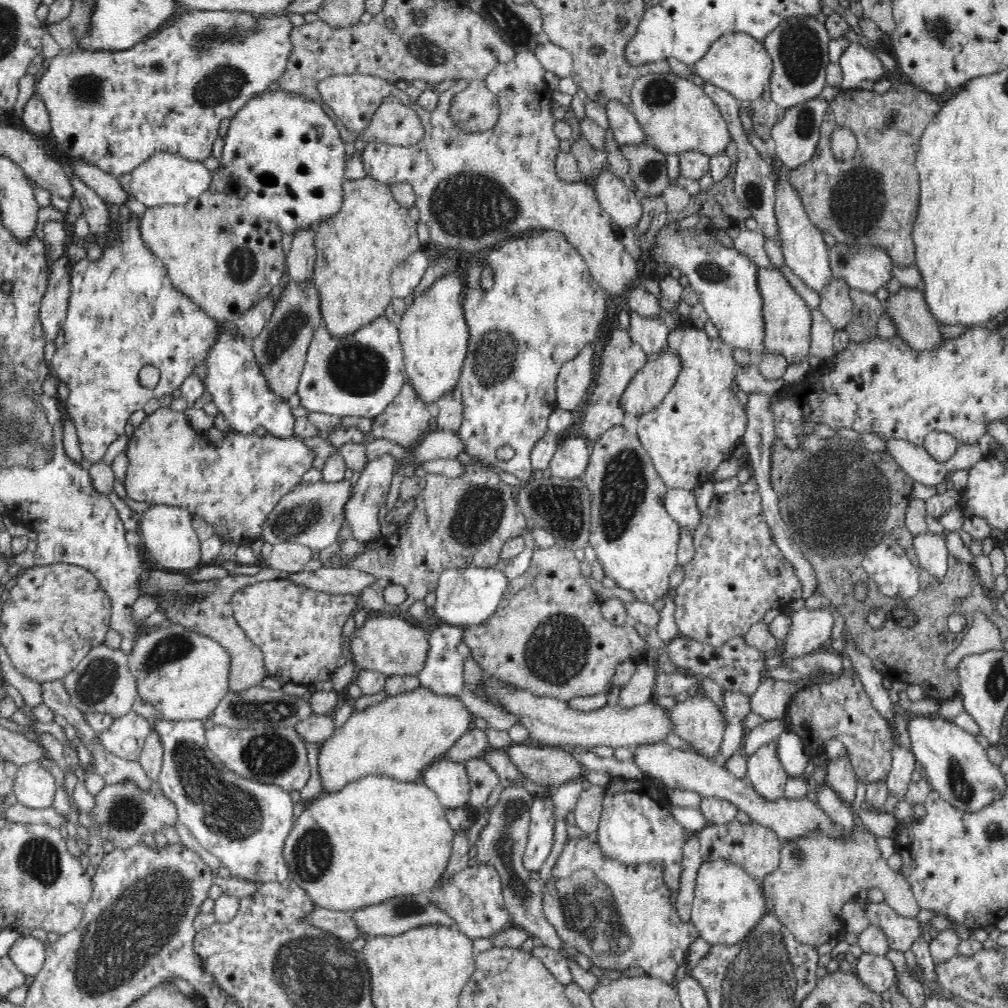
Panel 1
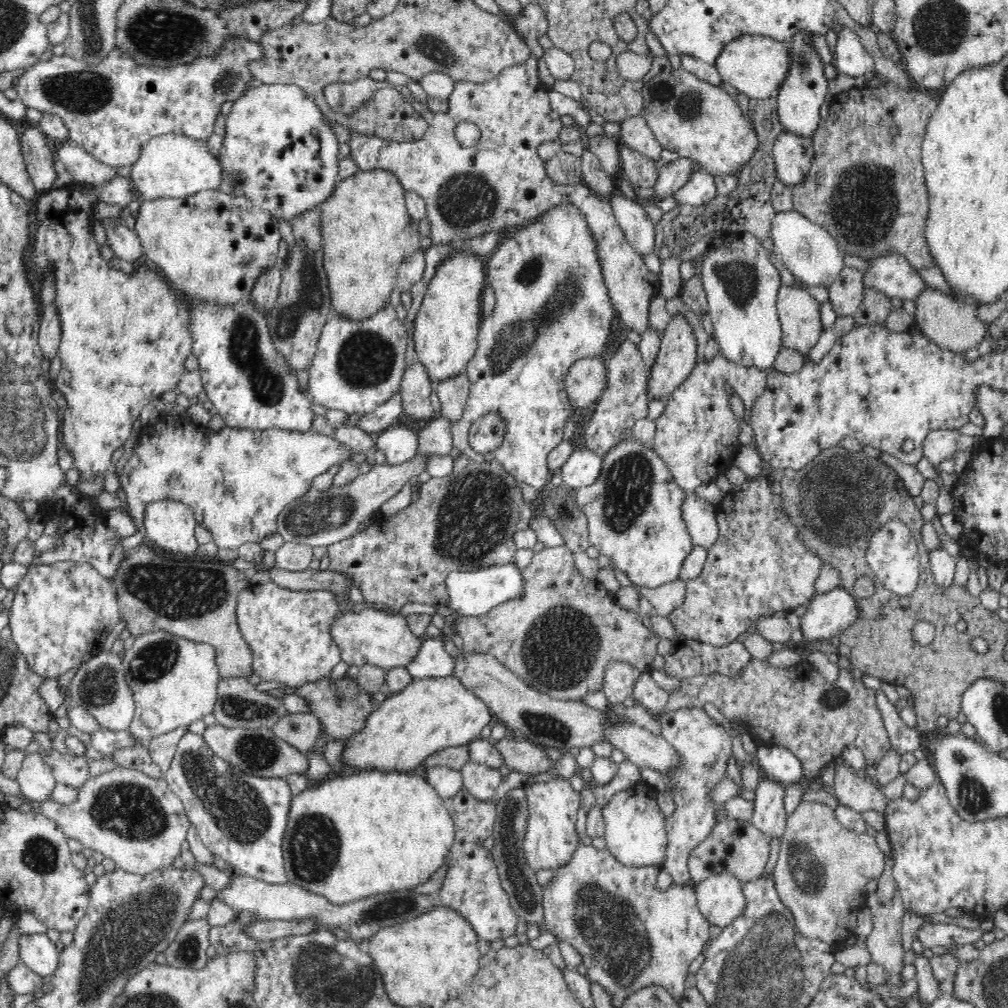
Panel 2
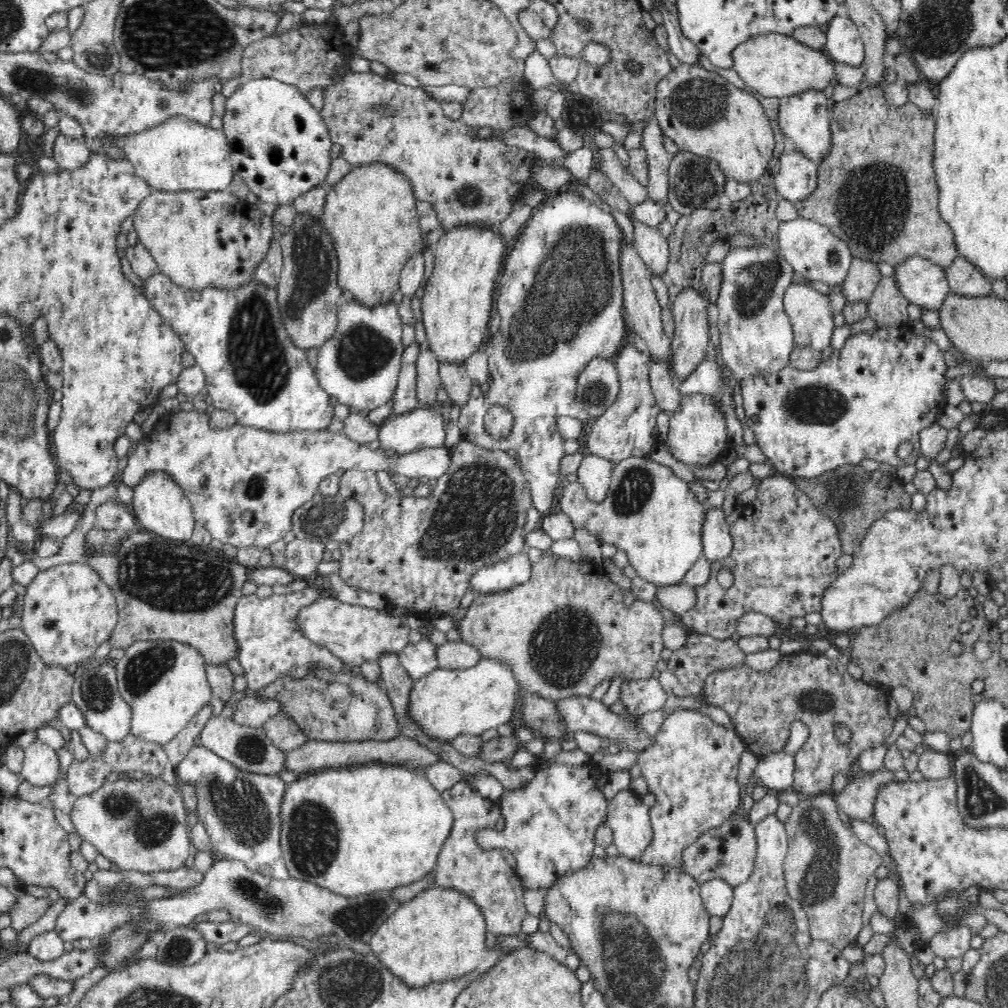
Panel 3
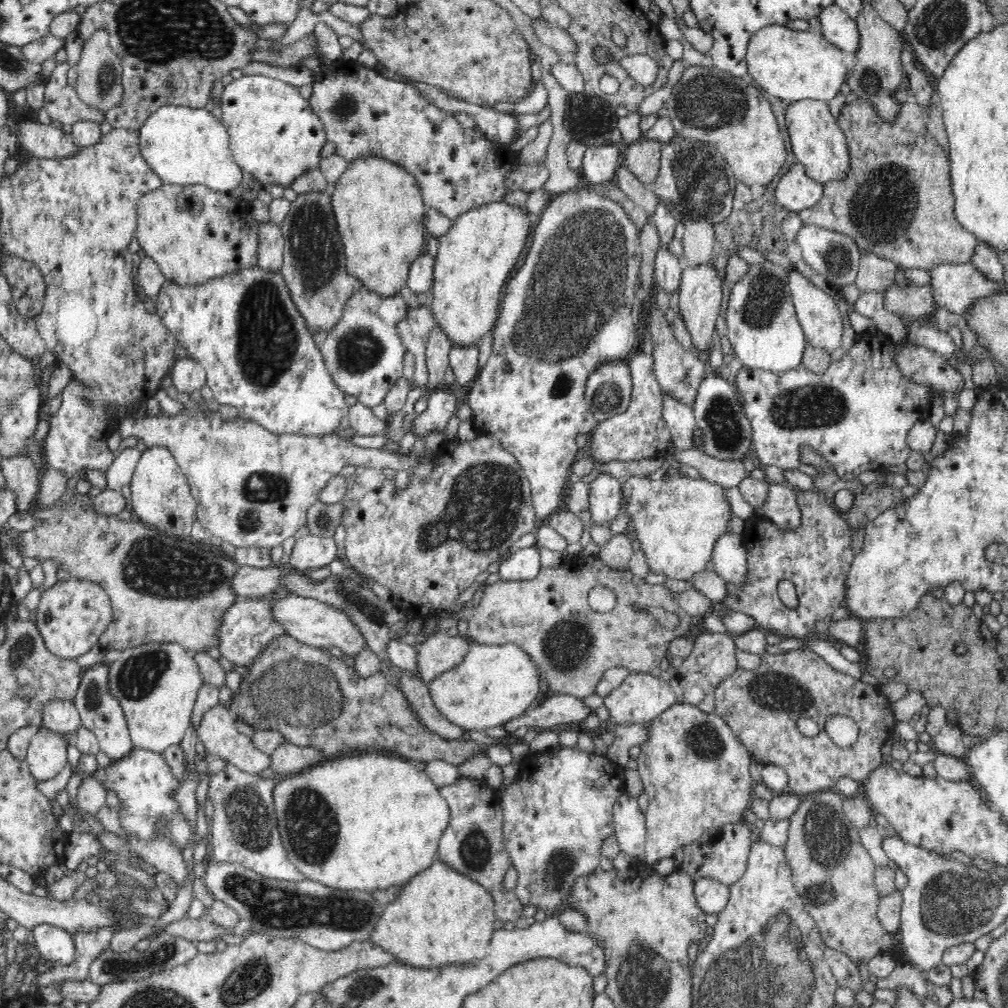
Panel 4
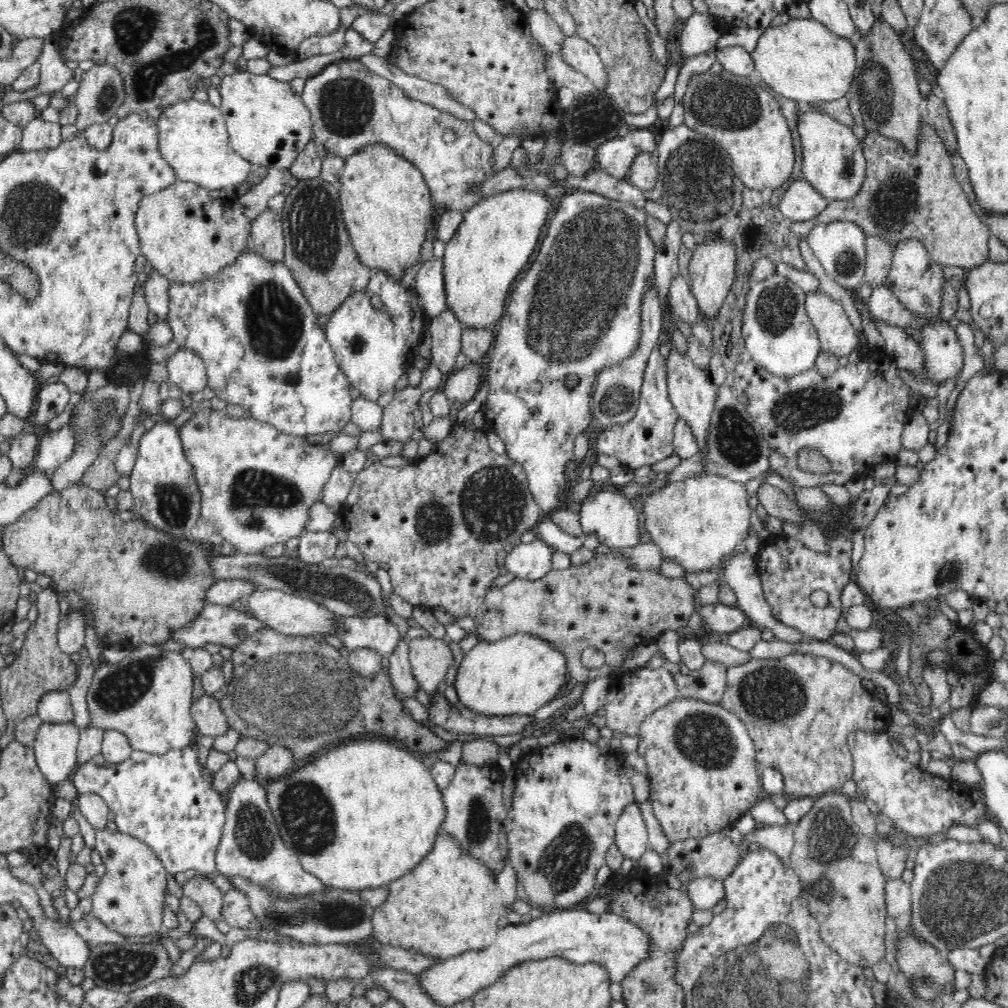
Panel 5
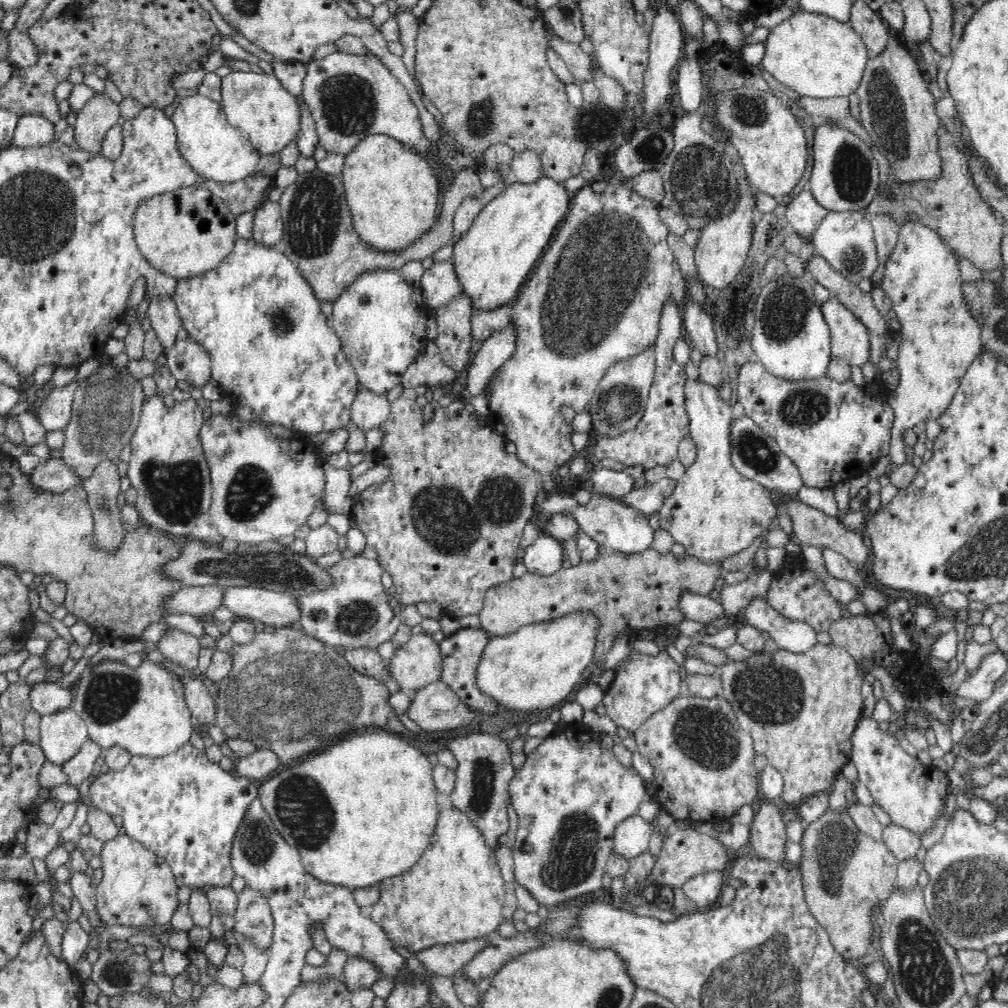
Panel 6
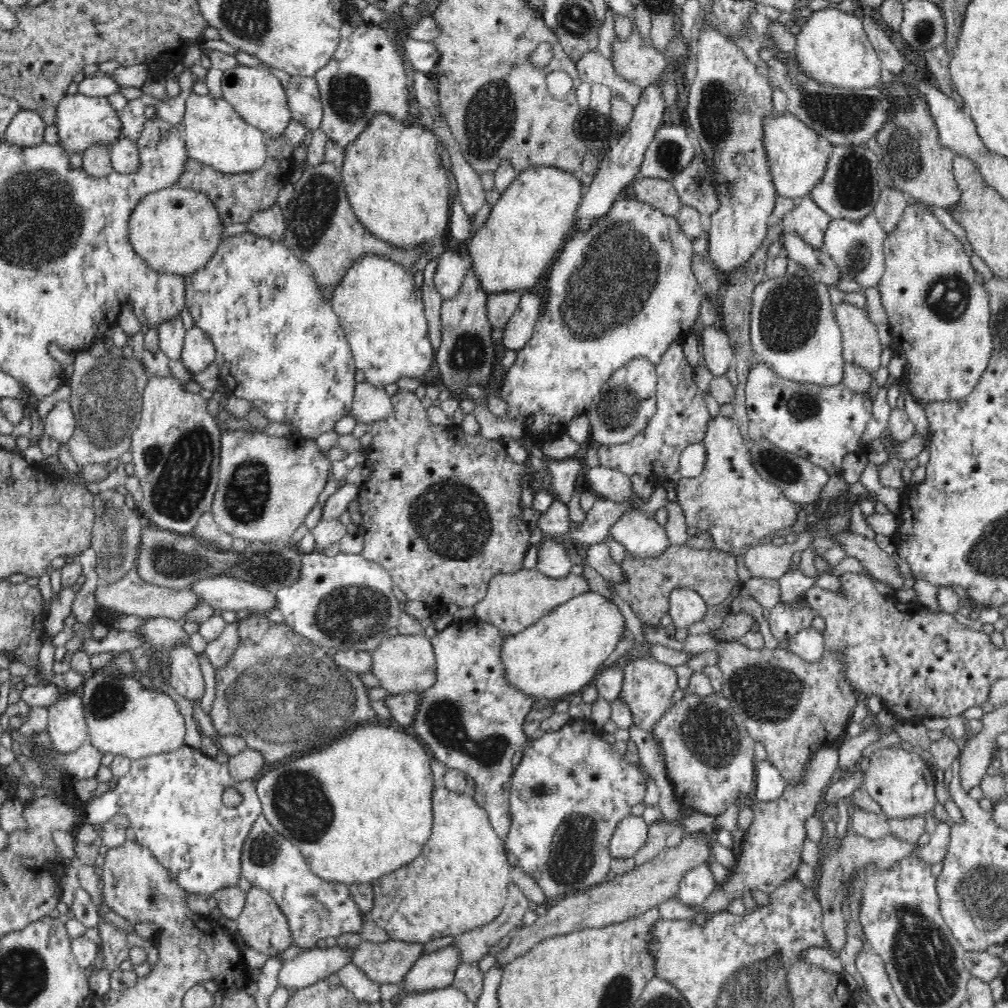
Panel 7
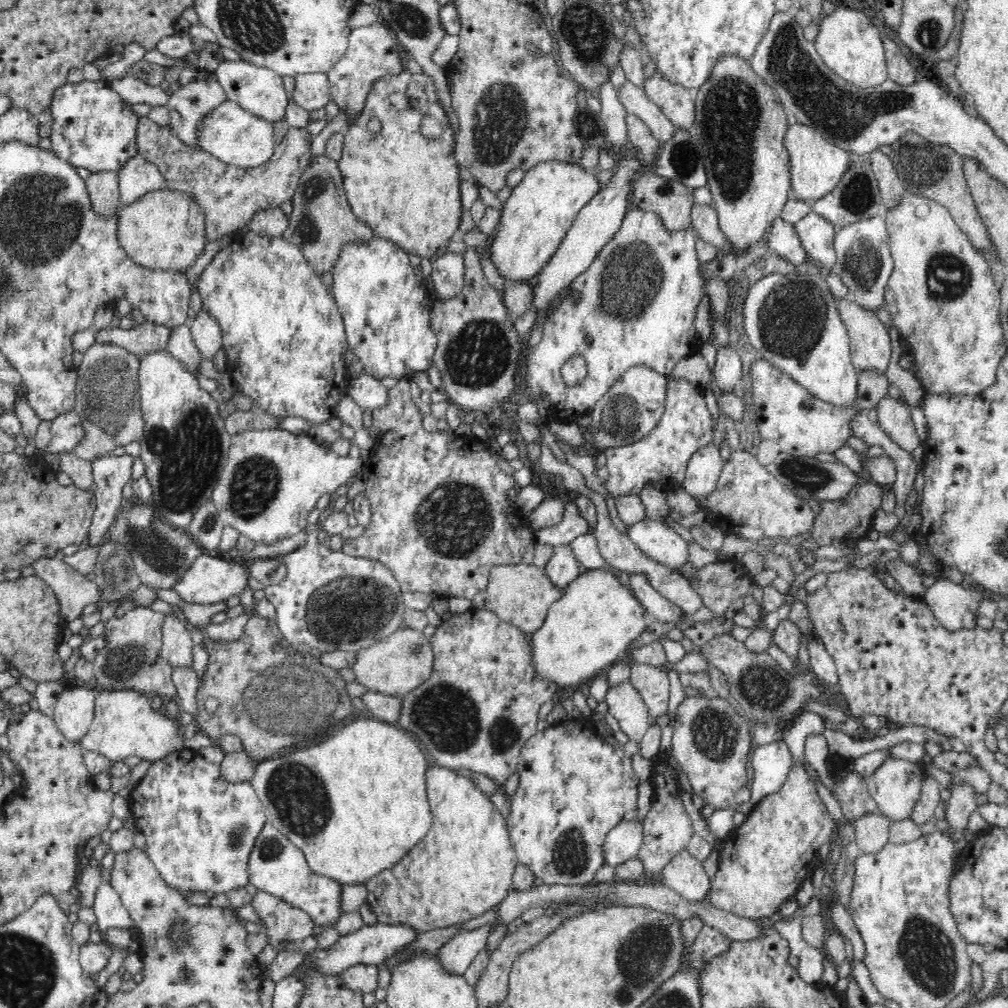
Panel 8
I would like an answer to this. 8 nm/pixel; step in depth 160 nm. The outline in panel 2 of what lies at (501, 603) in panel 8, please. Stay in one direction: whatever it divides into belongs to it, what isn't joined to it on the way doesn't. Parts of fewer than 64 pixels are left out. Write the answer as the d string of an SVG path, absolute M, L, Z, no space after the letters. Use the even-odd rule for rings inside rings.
M565 545L558 547L544 547L540 552L533 554L532 561L529 566L522 570L523 574L523 594L520 597L506 600L503 604L498 604L496 608L492 608L490 612L482 614L482 616L461 616L460 620L456 622L456 632L462 637L463 647L461 650L464 653L484 653L486 656L494 657L495 660L500 661L510 672L516 676L532 689L538 690L540 693L549 695L552 699L562 699L564 701L581 701L584 696L588 694L601 691L604 681L604 669L610 660L625 661L632 664L633 667L640 671L649 672L656 656L656 645L659 642L659 636L652 630L648 630L644 624L642 614L636 613L632 610L625 610L621 608L615 600L613 594L608 592L600 583L584 578L582 574L576 569L573 560L573 553Z

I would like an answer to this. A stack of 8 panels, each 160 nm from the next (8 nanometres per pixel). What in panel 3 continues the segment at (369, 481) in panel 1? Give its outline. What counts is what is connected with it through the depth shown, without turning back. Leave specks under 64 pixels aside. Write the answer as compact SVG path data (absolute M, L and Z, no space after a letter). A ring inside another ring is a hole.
M416 407L409 413L390 416L385 422L382 422L379 425L379 434L375 446L385 450L393 450L399 455L419 451L423 448L445 447L446 427L446 420L438 410Z

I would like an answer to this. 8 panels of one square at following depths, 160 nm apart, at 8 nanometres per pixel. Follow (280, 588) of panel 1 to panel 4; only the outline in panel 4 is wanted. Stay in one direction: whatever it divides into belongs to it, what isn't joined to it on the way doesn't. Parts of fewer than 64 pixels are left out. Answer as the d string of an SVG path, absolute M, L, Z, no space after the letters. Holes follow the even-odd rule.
M262 598L260 600L246 600L235 603L225 612L225 621L222 622L220 634L220 650L221 656L227 658L230 662L239 666L252 668L256 664L256 660L260 658L260 654L276 642L276 638L288 636L284 627L277 622L275 618L275 607L277 603L274 598Z

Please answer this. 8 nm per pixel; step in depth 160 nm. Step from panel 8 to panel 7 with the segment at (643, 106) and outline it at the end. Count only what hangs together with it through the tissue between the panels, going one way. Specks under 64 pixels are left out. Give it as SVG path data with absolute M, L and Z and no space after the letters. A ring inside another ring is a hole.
M600 51L586 52L576 66L582 83L606 85L613 94L622 97L632 107L638 106L643 89L619 77L611 62Z

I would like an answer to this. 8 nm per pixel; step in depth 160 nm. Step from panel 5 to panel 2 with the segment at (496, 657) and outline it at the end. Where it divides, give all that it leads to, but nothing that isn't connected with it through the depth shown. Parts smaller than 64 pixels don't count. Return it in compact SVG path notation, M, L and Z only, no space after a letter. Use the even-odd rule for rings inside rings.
M457 676L414 679L405 690L390 694L372 710L359 730L343 742L341 751L348 768L410 773L439 750L477 740L482 728L495 721L484 701L467 690Z

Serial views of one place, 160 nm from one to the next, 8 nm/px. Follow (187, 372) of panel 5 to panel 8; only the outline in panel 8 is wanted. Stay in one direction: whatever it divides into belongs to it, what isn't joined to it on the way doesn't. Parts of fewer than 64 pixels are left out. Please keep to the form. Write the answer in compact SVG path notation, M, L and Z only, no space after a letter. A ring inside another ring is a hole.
M203 310L189 324L193 342L200 355L204 359L212 359L223 347L222 329L219 328L214 317L207 316Z

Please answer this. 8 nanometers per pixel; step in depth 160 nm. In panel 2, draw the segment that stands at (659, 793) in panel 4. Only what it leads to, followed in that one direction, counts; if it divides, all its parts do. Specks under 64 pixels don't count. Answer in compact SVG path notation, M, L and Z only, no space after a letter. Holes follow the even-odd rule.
M679 707L678 709L674 711L667 711L666 714L662 714L658 720L660 721L661 726L661 735L673 746L673 749L675 752L677 752L677 756L679 756L679 765L672 769L671 771L667 772L667 776L664 775L664 777L667 777L667 782L671 784L671 787L667 790L667 793L673 798L673 801L675 802L675 809L674 812L670 816L666 816L666 836L668 838L668 845L666 845L666 856L665 856L665 862L664 866L666 869L666 872L672 876L674 880L674 884L678 886L690 886L694 885L695 882L693 878L691 877L690 871L689 871L689 858L690 854L692 854L693 850L697 848L697 844L702 842L702 839L705 839L708 834L711 833L711 831L716 827L716 814L719 812L718 806L716 806L715 803L712 803L712 800L710 797L708 797L708 792L710 792L711 788L714 788L718 782L720 782L721 778L724 778L724 774L726 774L726 764L728 764L729 759L733 756L732 755L732 737L730 737L730 734L725 731L724 727L716 723L714 719L708 716L706 711L704 711L703 707Z

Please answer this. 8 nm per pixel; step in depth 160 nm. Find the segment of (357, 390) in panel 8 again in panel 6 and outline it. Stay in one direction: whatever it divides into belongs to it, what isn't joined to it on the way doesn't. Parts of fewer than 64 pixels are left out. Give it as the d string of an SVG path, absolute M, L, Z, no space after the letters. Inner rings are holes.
M363 388L353 400L351 421L363 431L378 429L390 416L390 404L386 394L379 395Z

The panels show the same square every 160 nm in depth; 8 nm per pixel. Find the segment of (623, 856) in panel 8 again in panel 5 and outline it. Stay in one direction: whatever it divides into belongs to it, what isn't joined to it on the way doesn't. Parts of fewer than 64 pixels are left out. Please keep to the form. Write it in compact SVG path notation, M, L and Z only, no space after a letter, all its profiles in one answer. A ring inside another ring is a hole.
M636 801L627 803L618 817L615 845L628 864L635 863L644 852L651 850L649 832Z

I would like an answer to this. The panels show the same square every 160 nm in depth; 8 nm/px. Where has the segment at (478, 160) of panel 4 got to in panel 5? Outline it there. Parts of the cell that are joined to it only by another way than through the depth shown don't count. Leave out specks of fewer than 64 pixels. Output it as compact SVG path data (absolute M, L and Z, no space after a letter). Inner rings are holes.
M340 59L328 64L322 72L308 78L301 95L309 108L313 122L314 138L321 142L326 151L343 159L356 154L370 145L384 145L398 156L410 161L422 173L431 194L436 212L466 212L483 199L474 188L484 184L496 174L494 171L494 148L477 136L470 122L450 112L444 112L409 98L404 90L390 80L375 74L356 59Z

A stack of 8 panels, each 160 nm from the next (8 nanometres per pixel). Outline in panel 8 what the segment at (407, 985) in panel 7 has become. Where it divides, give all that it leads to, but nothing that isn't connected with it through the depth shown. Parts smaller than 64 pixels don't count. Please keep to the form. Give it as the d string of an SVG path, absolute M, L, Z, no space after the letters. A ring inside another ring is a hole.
M487 923L473 930L461 930L456 936L450 938L436 952L442 967L448 973L463 975L472 960L476 958L476 954L486 949L486 940L490 936L490 930L492 930L492 925Z

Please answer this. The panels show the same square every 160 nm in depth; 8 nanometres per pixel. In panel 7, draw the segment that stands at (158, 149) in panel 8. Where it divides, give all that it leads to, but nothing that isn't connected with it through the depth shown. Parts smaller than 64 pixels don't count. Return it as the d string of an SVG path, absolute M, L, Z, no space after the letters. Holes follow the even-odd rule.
M287 152L279 159L274 158L272 160L270 158L269 162L272 163L270 167L262 165L250 174L228 174L220 173L218 170L199 164L198 161L191 160L188 157L186 159L186 170L174 186L202 191L204 195L209 196L210 200L214 202L214 207L217 208L218 212L221 212L224 225L236 224L237 222L247 223L256 214L278 204L280 190L288 183L289 176L294 171L293 160L290 153Z

